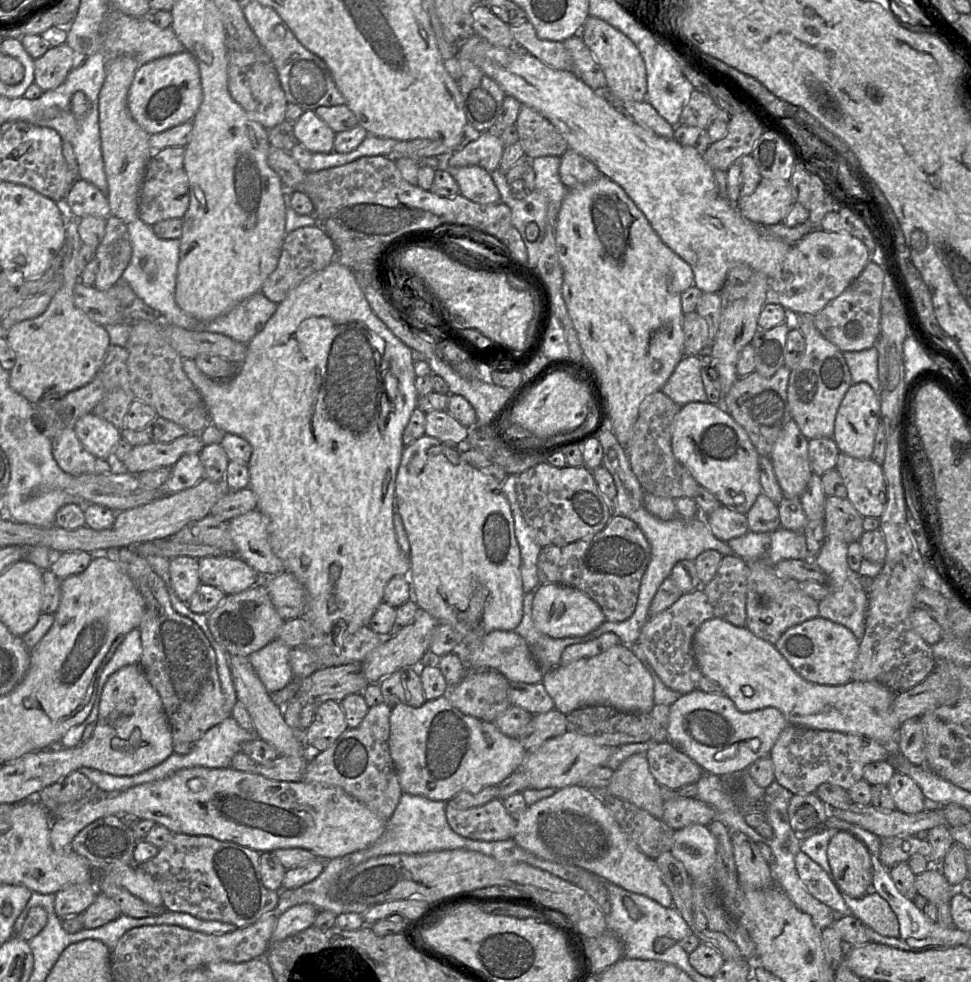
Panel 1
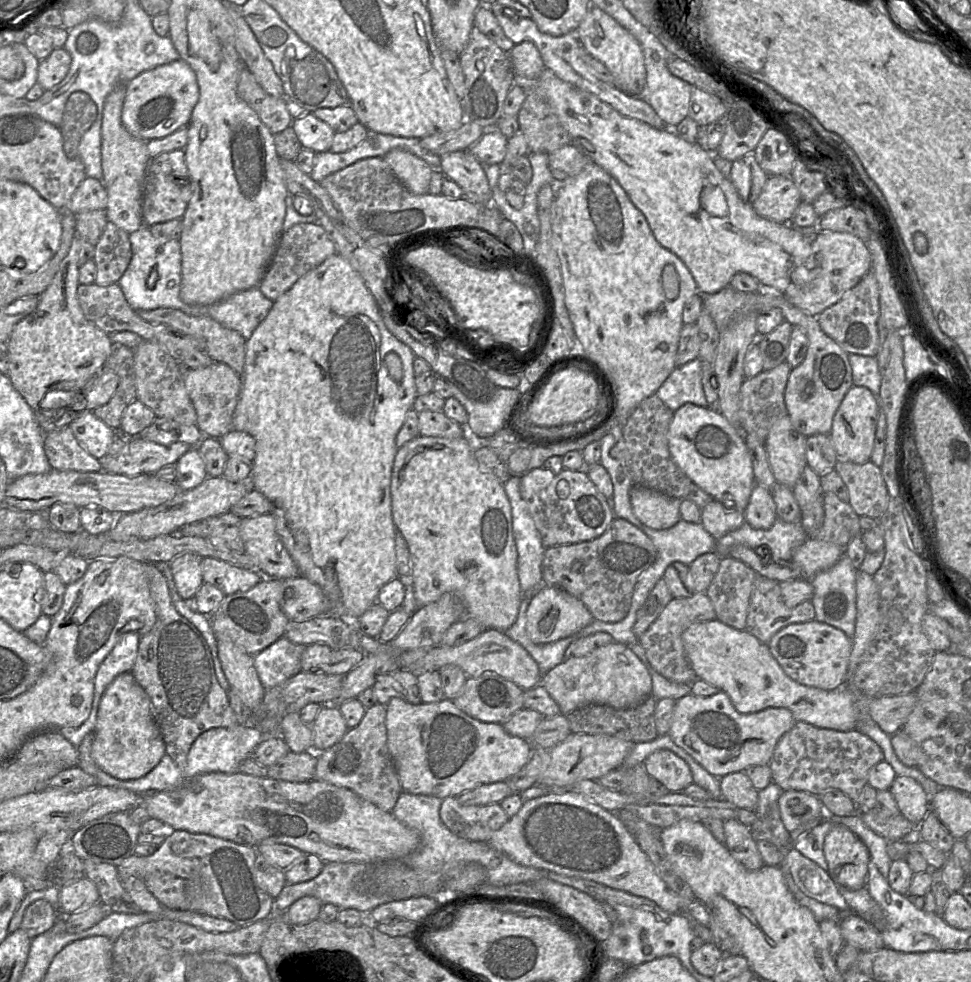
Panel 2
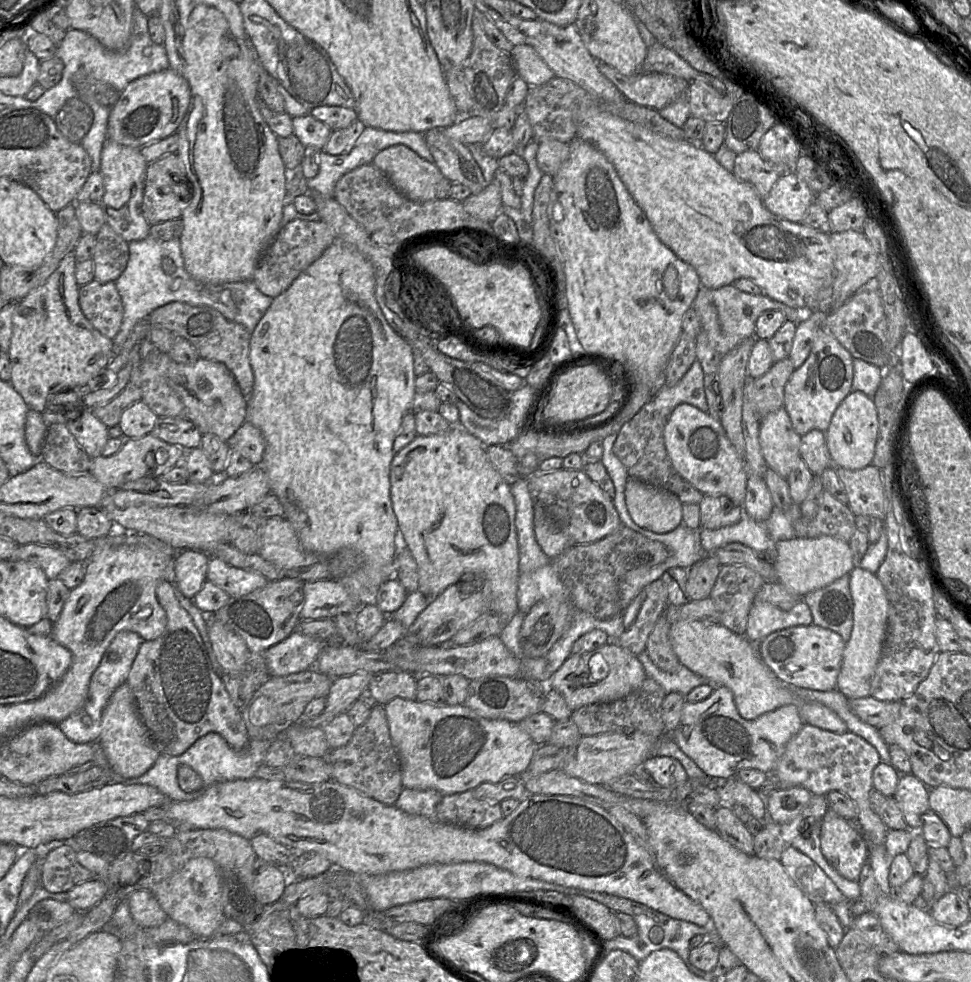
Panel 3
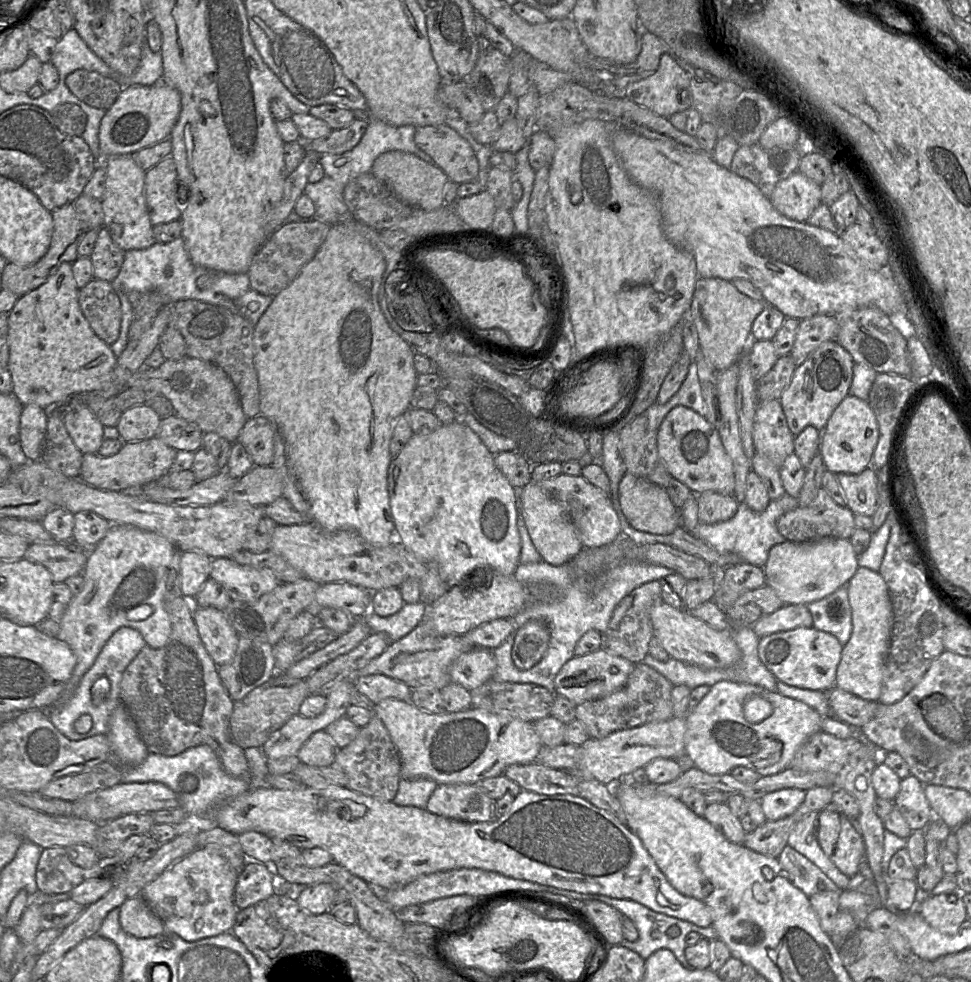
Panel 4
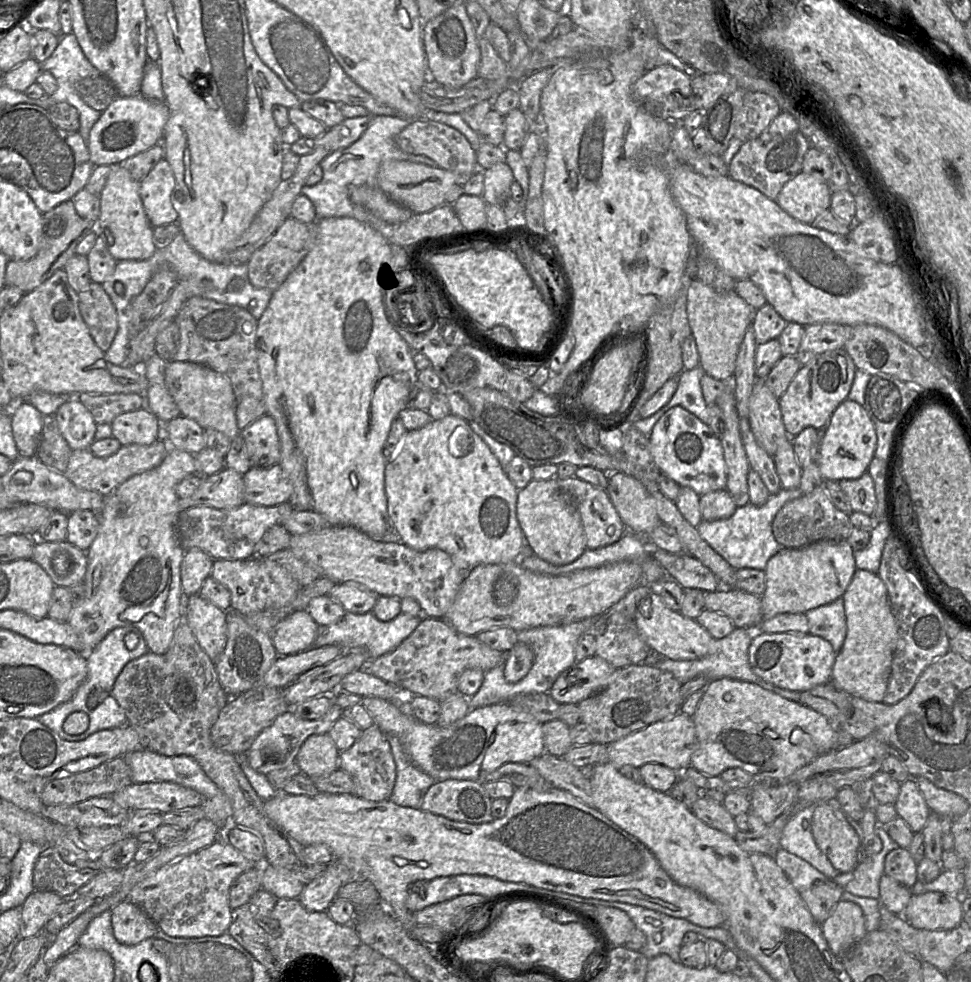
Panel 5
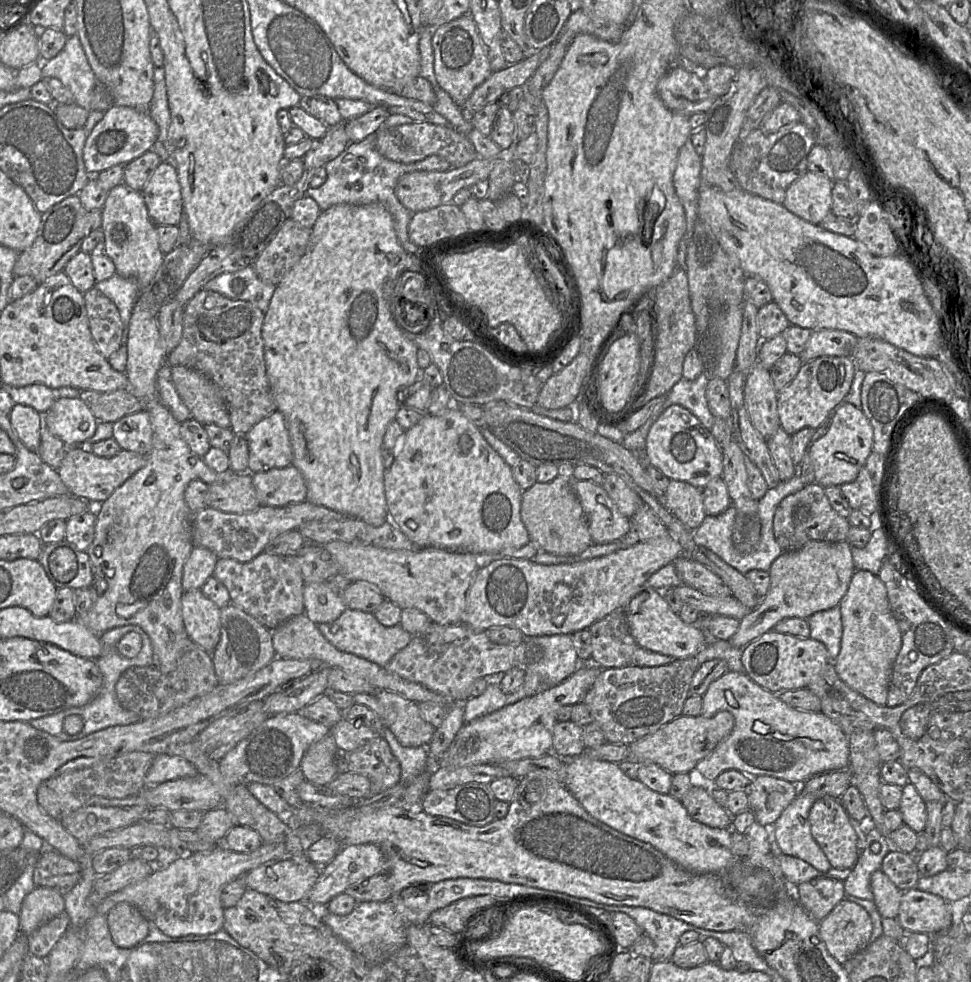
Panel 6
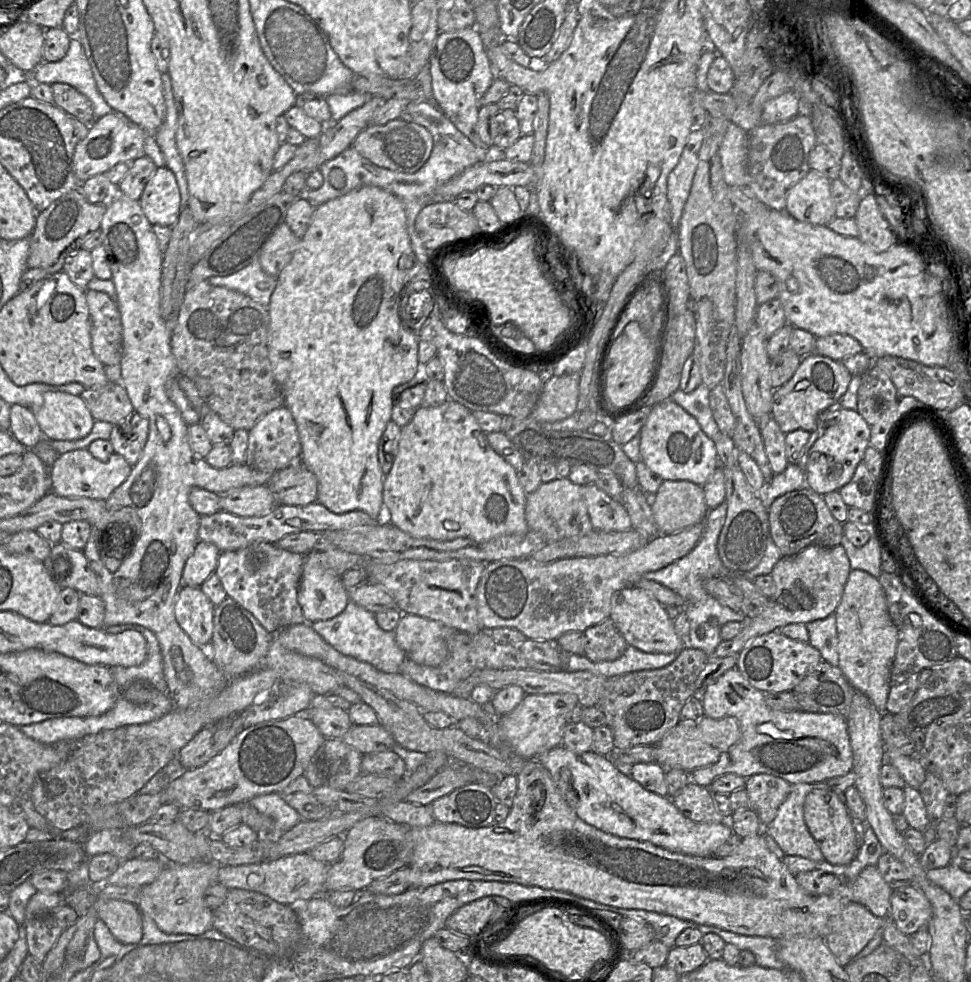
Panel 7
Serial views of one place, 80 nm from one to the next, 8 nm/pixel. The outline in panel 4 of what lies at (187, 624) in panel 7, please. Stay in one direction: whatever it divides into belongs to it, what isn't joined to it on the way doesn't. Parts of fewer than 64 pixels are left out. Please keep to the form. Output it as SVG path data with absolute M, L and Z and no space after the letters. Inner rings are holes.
M195 607L193 620L201 642L216 666L230 663L239 636L223 611L213 607Z

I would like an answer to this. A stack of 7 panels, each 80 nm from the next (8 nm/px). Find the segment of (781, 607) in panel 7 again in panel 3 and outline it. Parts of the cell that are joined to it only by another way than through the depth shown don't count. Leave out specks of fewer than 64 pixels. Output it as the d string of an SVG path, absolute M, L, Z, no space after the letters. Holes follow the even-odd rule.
M833 536L783 540L776 544L776 550L777 555L773 561L775 581L800 598L849 574L855 567L848 542Z

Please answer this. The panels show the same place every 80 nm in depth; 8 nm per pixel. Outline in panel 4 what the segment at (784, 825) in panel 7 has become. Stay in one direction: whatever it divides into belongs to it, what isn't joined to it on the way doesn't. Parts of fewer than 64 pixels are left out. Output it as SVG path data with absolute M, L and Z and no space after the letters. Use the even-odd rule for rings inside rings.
M810 812L796 823L789 834L787 846L814 863L840 889L849 889L850 877L840 872L819 846L816 835L818 814Z

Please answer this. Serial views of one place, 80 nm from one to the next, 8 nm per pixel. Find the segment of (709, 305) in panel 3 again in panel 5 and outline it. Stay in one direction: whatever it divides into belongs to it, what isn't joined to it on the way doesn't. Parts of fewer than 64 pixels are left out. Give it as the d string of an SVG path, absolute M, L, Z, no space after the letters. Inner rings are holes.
M698 279L687 288L687 315L691 334L695 338L699 365L705 374L731 382L736 357L746 330L751 326L757 309L750 306L735 291L716 291Z

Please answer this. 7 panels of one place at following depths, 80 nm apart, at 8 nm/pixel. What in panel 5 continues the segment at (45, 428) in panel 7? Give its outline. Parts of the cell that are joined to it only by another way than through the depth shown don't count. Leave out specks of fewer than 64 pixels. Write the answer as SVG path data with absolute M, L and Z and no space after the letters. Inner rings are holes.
M78 398L62 404L54 416L62 436L72 451L90 448L95 441L97 423Z

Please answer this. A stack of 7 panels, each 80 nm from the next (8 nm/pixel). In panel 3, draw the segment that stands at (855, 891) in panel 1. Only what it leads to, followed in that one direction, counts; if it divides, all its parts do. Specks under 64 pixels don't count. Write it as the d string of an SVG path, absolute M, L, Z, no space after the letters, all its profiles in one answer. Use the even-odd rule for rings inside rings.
M828 809L821 826L820 843L823 856L839 874L848 880L859 882L869 849L857 822L846 820Z

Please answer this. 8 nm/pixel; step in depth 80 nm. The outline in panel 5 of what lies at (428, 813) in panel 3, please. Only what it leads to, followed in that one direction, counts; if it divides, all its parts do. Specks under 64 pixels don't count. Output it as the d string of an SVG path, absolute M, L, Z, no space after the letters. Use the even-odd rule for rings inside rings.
M395 735L386 737L396 764L396 780L389 799L403 807L420 808L424 795L436 780L413 763Z

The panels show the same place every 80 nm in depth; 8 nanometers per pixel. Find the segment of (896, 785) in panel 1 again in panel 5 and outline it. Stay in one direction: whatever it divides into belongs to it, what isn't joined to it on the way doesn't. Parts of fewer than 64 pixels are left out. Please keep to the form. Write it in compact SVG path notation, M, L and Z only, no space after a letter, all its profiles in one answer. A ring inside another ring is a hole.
M910 777L901 783L900 793L894 807L897 814L908 824L913 833L922 832L931 810L914 778Z

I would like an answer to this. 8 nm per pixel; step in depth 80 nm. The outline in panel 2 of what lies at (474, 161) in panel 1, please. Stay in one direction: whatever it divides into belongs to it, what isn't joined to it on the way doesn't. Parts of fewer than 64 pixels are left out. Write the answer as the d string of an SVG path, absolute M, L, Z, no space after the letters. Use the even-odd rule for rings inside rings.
M497 127L484 128L482 137L468 151L480 162L502 164L507 152L508 139Z

